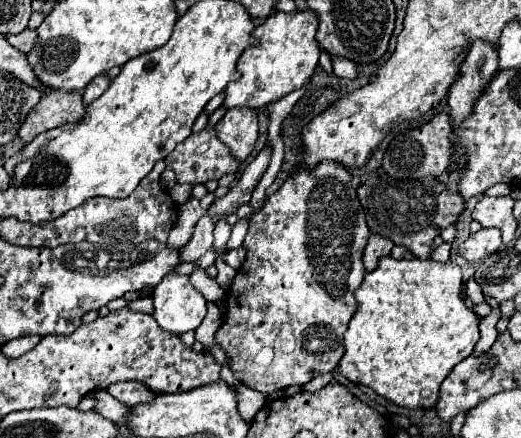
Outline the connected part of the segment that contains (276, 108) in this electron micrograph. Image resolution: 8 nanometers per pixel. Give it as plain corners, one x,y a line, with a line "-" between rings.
301,87
301,89
297,89
297,91
289,93
289,95
285,95
283,99
275,101
275,103
271,103
271,105
267,105
267,109
269,109
269,141
272,144
273,151
269,167
254,189
249,202
254,213
261,208
261,202
263,198
265,198
265,190
268,189
275,180
283,162
284,143
280,132
281,123
283,123
283,119
291,113
293,105
295,105
303,95
305,95
305,87

